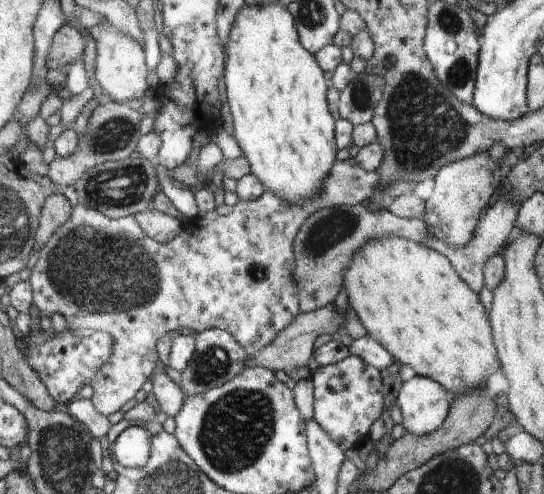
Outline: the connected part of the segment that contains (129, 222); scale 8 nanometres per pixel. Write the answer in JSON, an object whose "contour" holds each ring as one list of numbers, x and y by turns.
{"contour":[[353,157,336,160,316,198,293,204,265,189,257,200,239,200,227,215,218,214,215,210,206,212,203,217,191,217,182,223,181,232,169,244,157,242,145,234,134,215,111,219,101,210,77,204,72,208,71,216,54,230,40,248,28,278,33,290,32,304,37,308,39,317,63,314,64,322,71,330,101,330,116,339,116,352,112,360,90,384,93,386,90,400,99,414,111,416,121,410,139,392,143,382,149,380,161,410,169,418,175,418,184,405,183,394,167,374,155,372,159,360,155,350,157,340,165,335,174,335,178,328,188,328,198,333,209,328,223,328,244,347,247,356,255,356,301,313,297,284,293,278,295,238,301,225,317,210,357,205,369,198,377,198,377,194,383,194,381,200,386,207,395,198,412,194,416,186,415,182,393,182,383,192,379,170,367,171]]}

